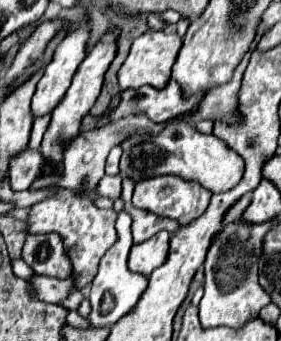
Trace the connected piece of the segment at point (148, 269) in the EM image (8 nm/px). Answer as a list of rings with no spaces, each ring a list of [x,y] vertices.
[[[158,232],[154,238],[132,246],[130,250],[130,258],[128,258],[128,266],[132,272],[150,276],[154,268],[158,268],[168,254],[168,242],[170,242],[170,234],[168,232]]]

